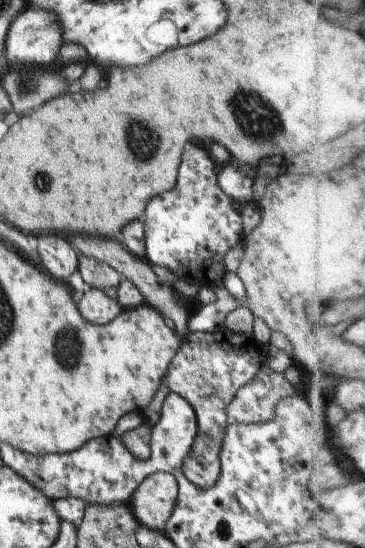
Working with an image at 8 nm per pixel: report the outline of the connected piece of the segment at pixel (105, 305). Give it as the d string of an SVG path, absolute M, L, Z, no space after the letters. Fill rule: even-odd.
M95 287L85 290L83 297L79 300L78 309L84 319L97 325L111 322L123 310L117 299L107 295L103 289Z

